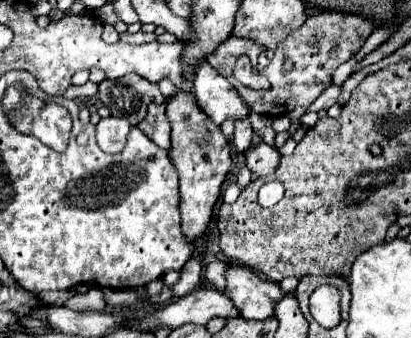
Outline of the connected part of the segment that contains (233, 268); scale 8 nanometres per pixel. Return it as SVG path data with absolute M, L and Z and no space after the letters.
M229 263L225 269L225 295L233 301L239 313L247 319L269 319L273 317L273 307L285 291L273 281L263 281L253 275L247 267Z

